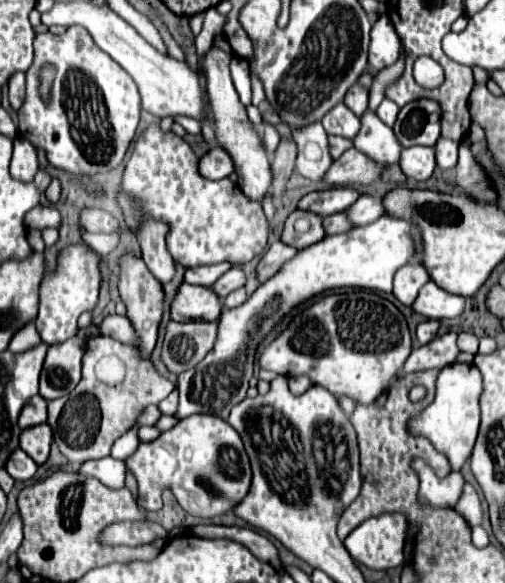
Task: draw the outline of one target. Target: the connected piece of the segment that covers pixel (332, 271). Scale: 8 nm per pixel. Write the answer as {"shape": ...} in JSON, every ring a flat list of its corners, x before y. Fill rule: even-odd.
{"shape":[[384,215,374,223,354,227,340,235,328,235,320,243,302,249,274,279,262,283,256,293,236,309,224,309,218,321,218,339,214,349,192,369,178,377,178,419,208,413,226,419,230,409,246,397,248,379,252,377,252,353,256,343,280,321,294,305,338,287,360,287,392,293,392,281,400,267,414,257,410,223,402,217]]}

